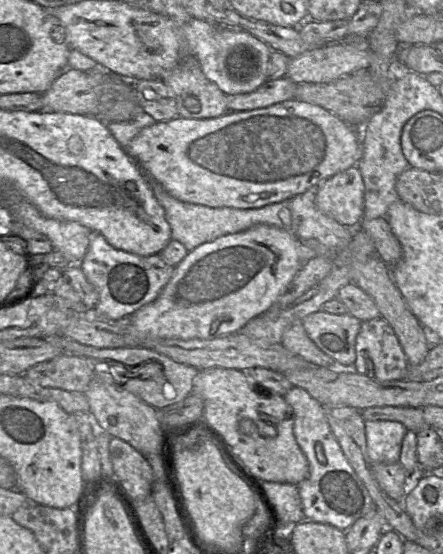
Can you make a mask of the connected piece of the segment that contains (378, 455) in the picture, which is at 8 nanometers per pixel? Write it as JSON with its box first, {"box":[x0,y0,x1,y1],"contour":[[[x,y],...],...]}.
{"box":[365,421,408,463],"contour":[[[365,421],[366,446],[371,463],[399,462],[402,441],[407,431],[408,429],[397,421]]]}

